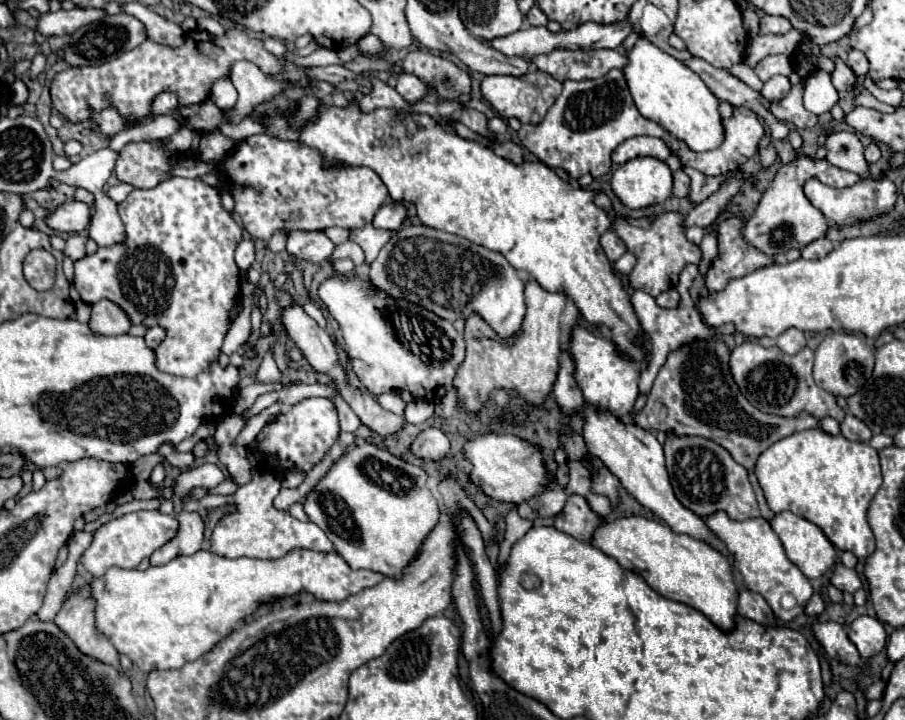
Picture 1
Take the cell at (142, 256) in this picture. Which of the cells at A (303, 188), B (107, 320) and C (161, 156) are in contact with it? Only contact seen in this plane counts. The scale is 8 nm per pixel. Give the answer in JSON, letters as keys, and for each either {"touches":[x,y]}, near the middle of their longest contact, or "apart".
{"A":{"touches":[239,223]},"B":{"touches":[117,305]},"C":{"touches":[153,186]}}

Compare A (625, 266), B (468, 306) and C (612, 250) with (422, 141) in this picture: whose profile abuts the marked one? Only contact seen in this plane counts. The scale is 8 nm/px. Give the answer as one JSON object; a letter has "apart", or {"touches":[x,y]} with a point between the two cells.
{"A":{"touches":[616,271]},"B":{"touches":[476,244]},"C":{"touches":[603,248]}}

